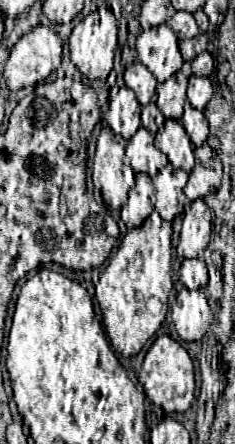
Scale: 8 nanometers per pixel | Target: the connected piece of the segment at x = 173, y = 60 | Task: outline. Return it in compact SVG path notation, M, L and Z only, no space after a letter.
M167 24L141 32L137 36L137 54L139 62L159 82L169 80L169 76L177 74L183 64L183 58L177 48L177 36Z

